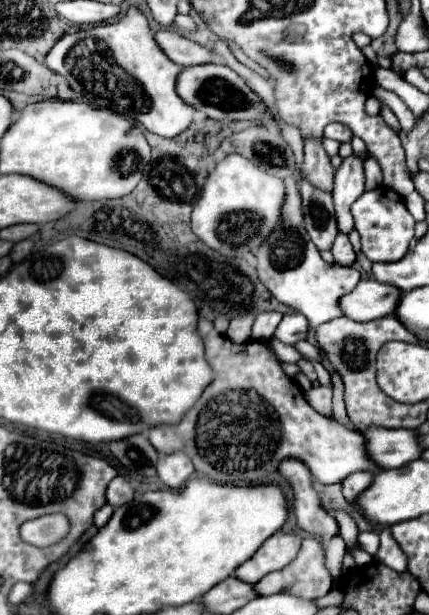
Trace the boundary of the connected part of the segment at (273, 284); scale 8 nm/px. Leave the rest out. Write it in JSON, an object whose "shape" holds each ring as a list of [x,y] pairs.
{"shape":[[[293,177],[285,179],[287,197],[283,205],[283,217],[271,237],[257,249],[257,273],[263,285],[285,305],[303,313],[309,321],[309,327],[319,327],[335,317],[341,317],[343,311],[339,307],[339,299],[355,289],[361,281],[361,273],[355,267],[331,265],[325,263],[313,245],[311,237],[305,233],[303,227],[303,213],[301,213],[301,195]]]}

